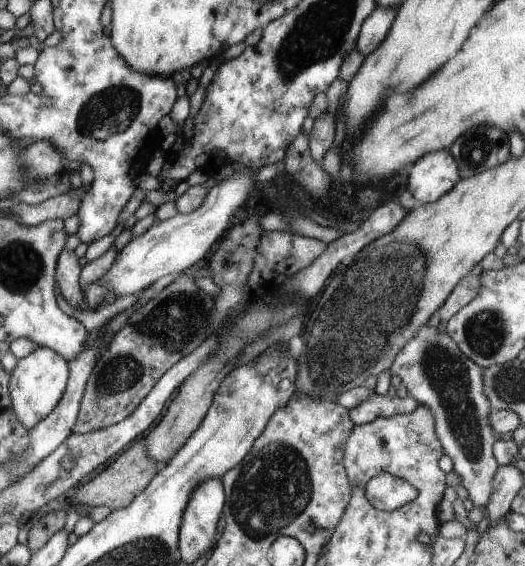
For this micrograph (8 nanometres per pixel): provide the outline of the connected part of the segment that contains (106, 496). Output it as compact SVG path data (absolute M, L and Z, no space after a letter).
M141 439L133 443L91 481L83 484L73 496L73 505L87 504L87 506L107 506L111 511L122 509L131 504L136 494L147 488L149 481L159 472L159 464L146 453L146 440Z

